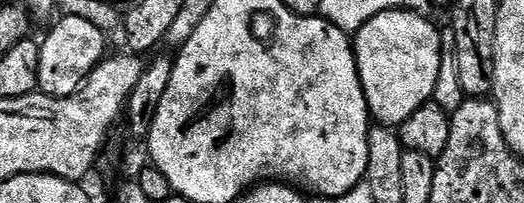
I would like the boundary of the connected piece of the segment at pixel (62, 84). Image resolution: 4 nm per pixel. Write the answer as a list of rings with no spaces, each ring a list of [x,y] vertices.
[[[62,16],[59,24],[40,44],[38,86],[46,96],[71,96],[90,77],[93,68],[101,64],[106,52],[107,33],[100,31],[84,18]]]

